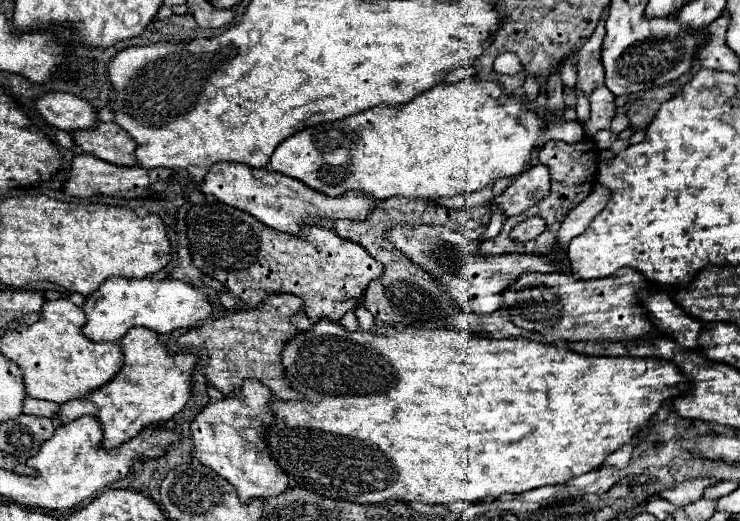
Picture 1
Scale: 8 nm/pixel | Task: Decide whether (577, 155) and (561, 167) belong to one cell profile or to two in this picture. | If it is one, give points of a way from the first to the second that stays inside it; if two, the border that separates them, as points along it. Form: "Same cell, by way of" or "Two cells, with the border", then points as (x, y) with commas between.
Same cell, by way of (570, 162)

